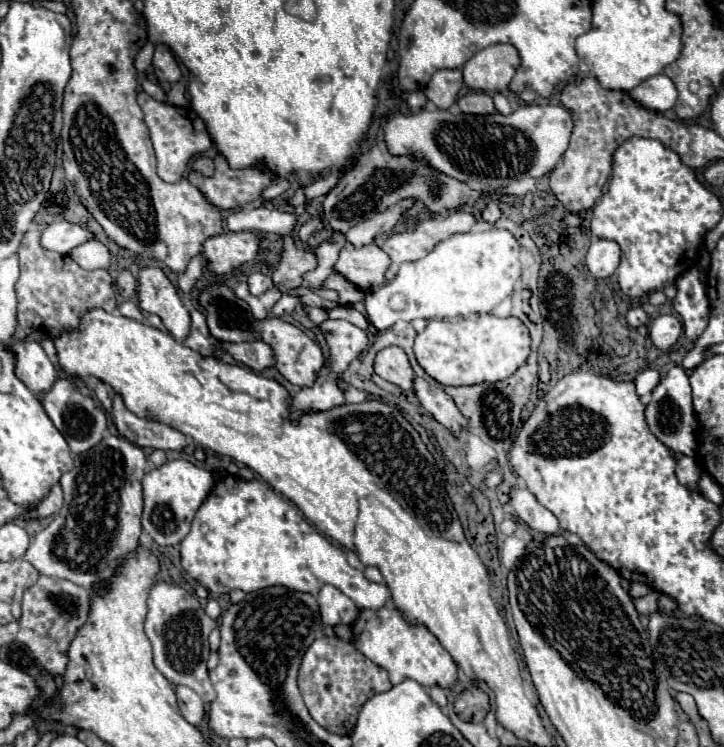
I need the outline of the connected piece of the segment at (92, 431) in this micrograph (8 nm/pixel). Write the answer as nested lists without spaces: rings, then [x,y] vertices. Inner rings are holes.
[[[58,379],[54,389],[42,395],[42,405],[50,415],[56,429],[64,435],[72,453],[84,453],[102,441],[102,435],[108,427],[108,417],[104,409],[90,397],[82,395],[70,379]]]

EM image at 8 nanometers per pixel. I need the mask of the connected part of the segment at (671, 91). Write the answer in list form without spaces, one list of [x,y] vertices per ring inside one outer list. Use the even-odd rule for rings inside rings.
[[[654,75],[654,77],[642,81],[638,87],[634,87],[630,91],[630,97],[646,109],[664,113],[674,107],[676,99],[678,99],[678,91],[666,75]]]

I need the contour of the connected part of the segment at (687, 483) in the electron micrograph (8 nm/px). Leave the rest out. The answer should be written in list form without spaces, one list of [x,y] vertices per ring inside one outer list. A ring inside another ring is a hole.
[[[682,457],[682,459],[676,463],[676,477],[678,477],[678,481],[680,481],[684,487],[692,489],[692,491],[696,491],[700,473],[702,473],[702,469],[700,469],[700,465],[696,463],[696,459],[692,459],[692,457]]]

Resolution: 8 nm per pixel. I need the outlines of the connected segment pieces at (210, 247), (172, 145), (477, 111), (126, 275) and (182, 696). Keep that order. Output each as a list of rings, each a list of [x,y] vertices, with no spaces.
[[[226,231],[220,237],[210,237],[204,241],[202,245],[202,257],[206,259],[204,269],[208,269],[214,275],[228,275],[234,269],[238,269],[240,265],[252,261],[258,253],[258,233],[254,231],[240,231],[240,233],[232,233]]]
[[[144,91],[138,95],[138,105],[144,111],[144,121],[150,129],[150,137],[154,143],[154,151],[156,151],[156,159],[158,159],[158,177],[164,179],[166,183],[178,183],[182,179],[182,175],[188,171],[188,163],[192,161],[192,157],[196,157],[202,151],[212,147],[212,139],[208,139],[204,121],[192,109],[154,101]]]
[[[468,93],[458,99],[458,107],[468,115],[492,115],[496,111],[492,97],[486,93]]]
[[[128,269],[118,275],[116,285],[118,285],[120,295],[122,295],[124,299],[134,299],[134,295],[136,295],[136,279],[134,279],[134,275],[132,275]]]
[[[180,685],[176,687],[176,697],[178,697],[178,709],[180,709],[180,715],[192,723],[192,725],[198,725],[202,719],[204,719],[204,703],[202,699],[188,687]]]

